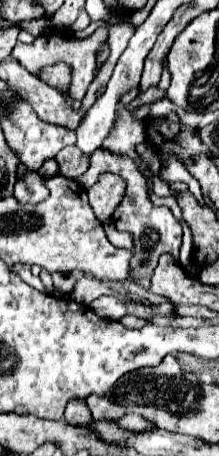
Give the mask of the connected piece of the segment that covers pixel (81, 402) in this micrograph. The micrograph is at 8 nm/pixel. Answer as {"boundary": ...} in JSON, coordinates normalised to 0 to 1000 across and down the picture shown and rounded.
{"boundary":[[[324,875],[297,897],[297,923],[333,932],[397,932],[425,923],[388,875]]]}

